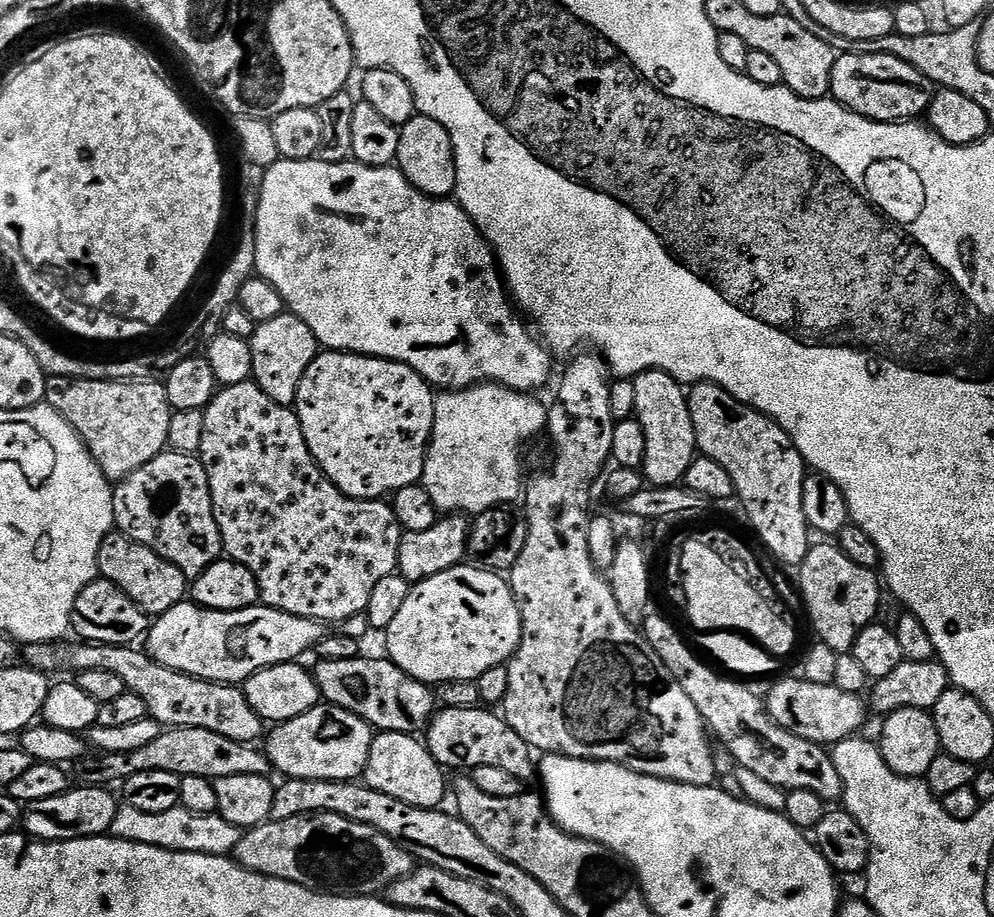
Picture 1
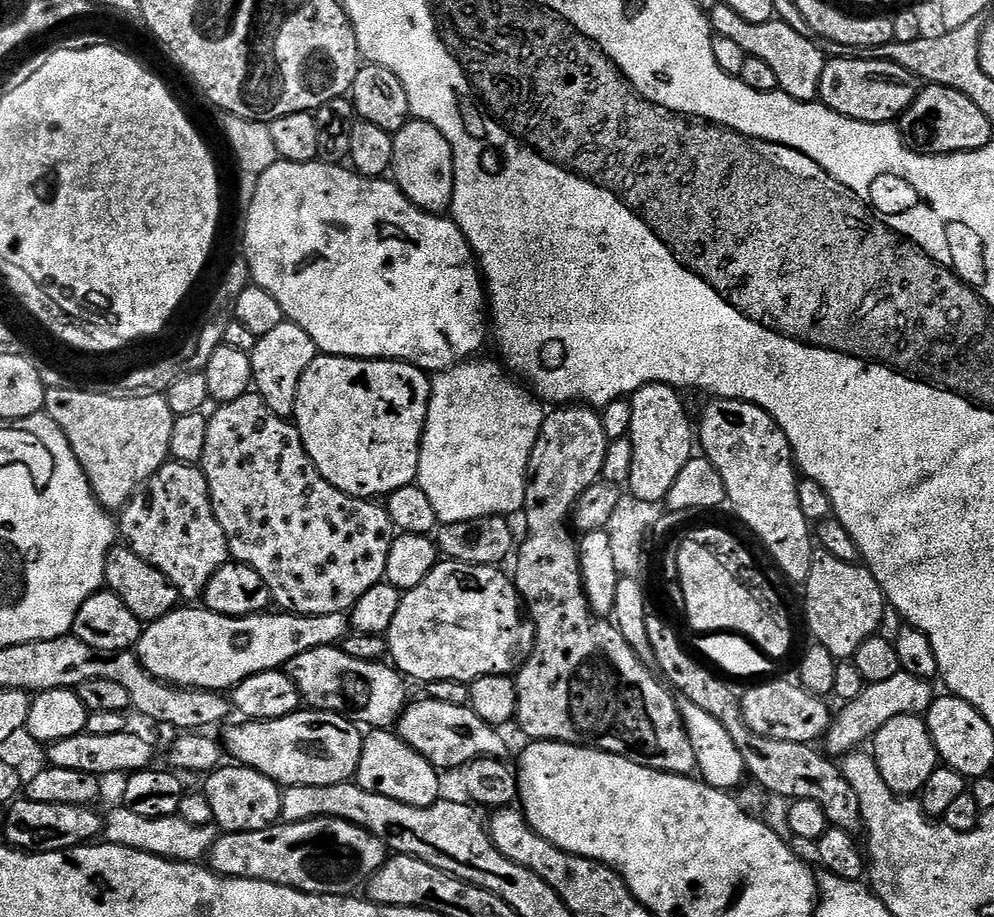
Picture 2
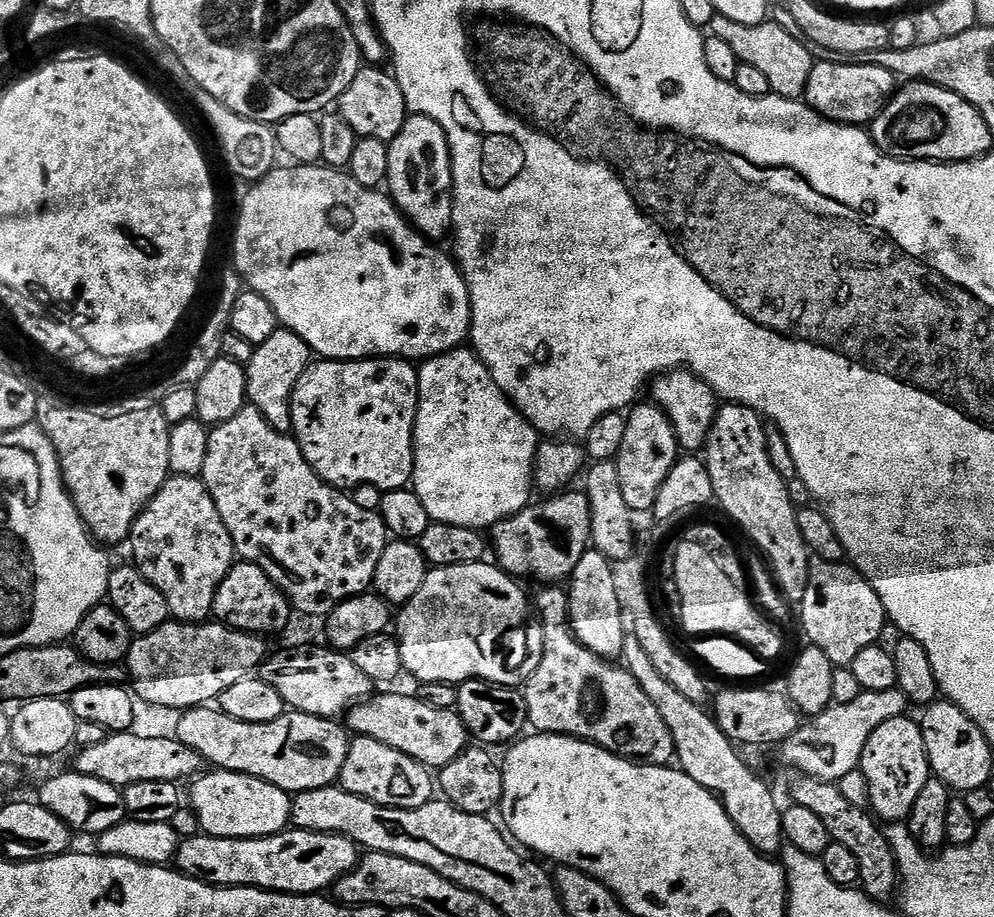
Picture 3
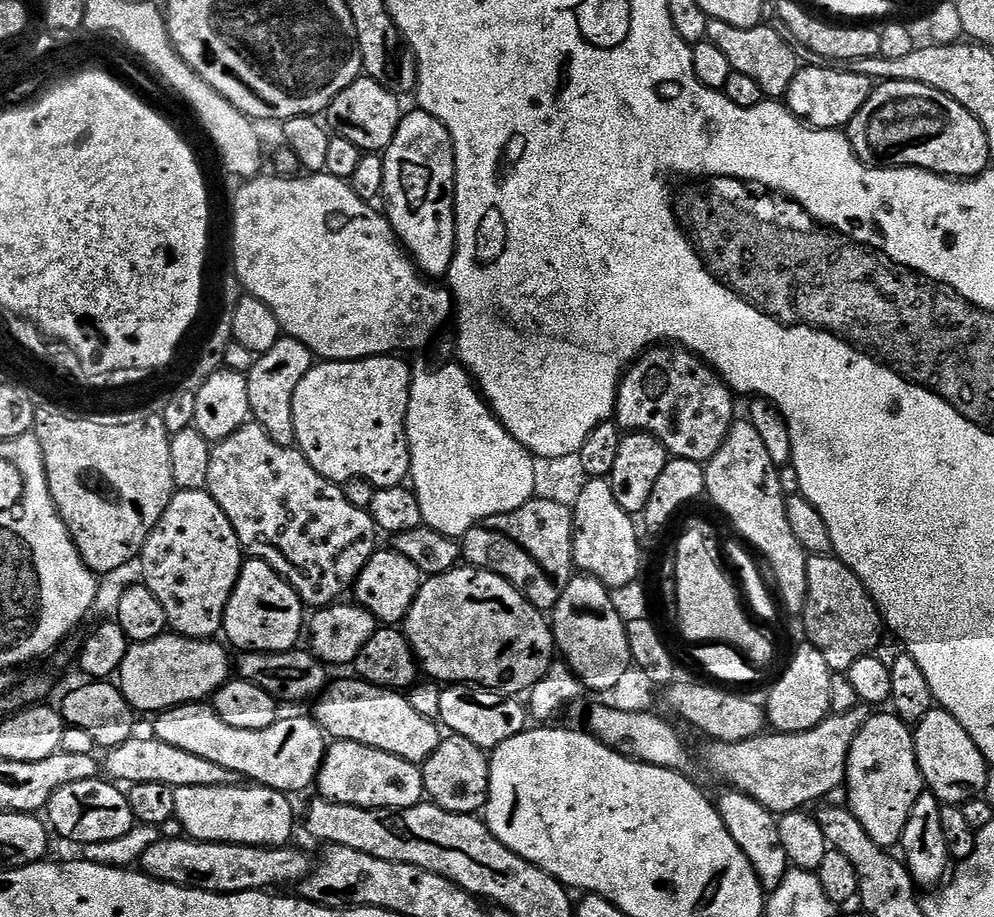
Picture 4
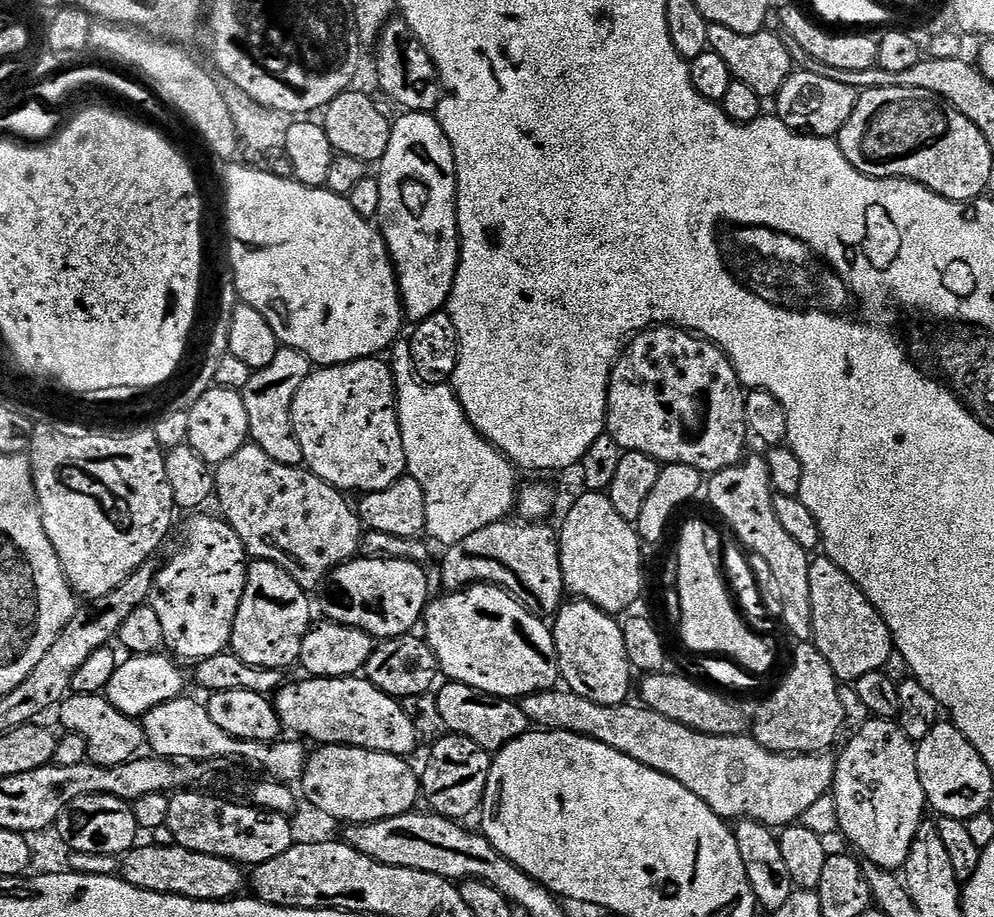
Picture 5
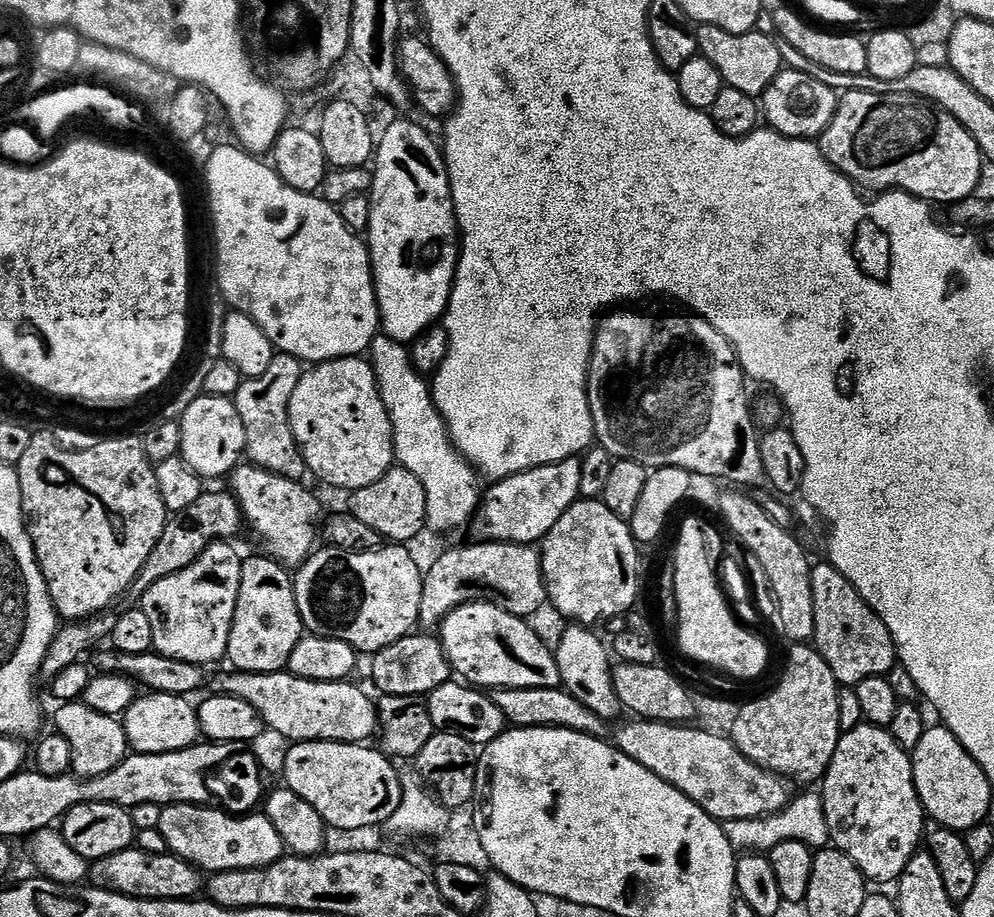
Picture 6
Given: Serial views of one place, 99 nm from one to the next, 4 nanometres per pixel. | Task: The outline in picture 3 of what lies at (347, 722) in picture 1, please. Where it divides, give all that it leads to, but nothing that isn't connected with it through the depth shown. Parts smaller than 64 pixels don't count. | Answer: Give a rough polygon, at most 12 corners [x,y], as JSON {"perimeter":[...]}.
{"perimeter":[[216,706],[174,729],[209,765],[289,794],[333,787],[350,733],[288,710],[251,724]]}

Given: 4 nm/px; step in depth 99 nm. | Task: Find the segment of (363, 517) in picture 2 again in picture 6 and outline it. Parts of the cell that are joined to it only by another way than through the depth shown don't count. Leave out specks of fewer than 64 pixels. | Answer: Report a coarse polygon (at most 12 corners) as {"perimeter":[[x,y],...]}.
{"perimeter":[[257,464],[230,473],[244,523],[295,570],[318,544],[320,500]]}

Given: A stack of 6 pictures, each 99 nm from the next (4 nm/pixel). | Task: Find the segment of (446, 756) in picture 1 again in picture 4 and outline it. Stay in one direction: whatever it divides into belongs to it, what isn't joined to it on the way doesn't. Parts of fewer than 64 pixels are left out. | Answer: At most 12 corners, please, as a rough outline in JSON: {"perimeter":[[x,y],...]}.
{"perimeter":[[333,679],[314,719],[420,766],[442,728],[403,691]]}

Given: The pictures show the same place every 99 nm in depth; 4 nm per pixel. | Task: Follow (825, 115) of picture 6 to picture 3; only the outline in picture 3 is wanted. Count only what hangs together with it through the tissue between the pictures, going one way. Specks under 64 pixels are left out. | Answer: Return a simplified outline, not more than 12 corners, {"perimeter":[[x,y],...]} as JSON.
{"perimeter":[[824,58],[803,99],[835,124],[868,126],[898,91],[882,66]]}

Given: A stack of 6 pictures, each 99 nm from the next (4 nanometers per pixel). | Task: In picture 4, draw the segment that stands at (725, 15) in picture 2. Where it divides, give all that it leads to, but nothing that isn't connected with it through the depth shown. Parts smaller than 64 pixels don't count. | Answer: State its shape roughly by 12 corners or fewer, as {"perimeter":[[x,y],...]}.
{"perimeter":[[709,19],[707,40],[765,97],[787,97],[798,61],[779,27]]}

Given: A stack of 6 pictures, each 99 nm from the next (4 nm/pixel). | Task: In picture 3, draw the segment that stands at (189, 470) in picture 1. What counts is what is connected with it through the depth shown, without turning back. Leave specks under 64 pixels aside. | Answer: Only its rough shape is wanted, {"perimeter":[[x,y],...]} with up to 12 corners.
{"perimeter":[[201,477],[134,522],[135,567],[173,621],[212,616],[237,554]]}

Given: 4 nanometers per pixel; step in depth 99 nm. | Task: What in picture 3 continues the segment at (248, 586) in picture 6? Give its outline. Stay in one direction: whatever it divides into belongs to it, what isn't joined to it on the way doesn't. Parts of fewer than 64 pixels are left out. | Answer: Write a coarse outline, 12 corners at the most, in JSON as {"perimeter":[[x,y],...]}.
{"perimeter":[[236,562],[212,616],[237,632],[282,631],[294,609],[259,566]]}

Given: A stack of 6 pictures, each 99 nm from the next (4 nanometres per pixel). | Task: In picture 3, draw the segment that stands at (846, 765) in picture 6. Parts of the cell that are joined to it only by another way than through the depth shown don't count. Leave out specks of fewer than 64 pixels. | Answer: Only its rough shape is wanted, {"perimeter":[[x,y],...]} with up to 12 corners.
{"perimeter":[[905,714],[862,750],[871,811],[907,821],[930,778],[924,735]]}

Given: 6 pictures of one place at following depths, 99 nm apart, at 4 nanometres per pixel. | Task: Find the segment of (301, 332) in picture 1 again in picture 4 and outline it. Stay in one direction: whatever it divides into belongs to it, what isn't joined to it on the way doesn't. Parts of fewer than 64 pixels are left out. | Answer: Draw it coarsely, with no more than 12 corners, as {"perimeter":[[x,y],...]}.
{"perimeter":[[281,335],[247,374],[251,419],[293,447],[312,351]]}

